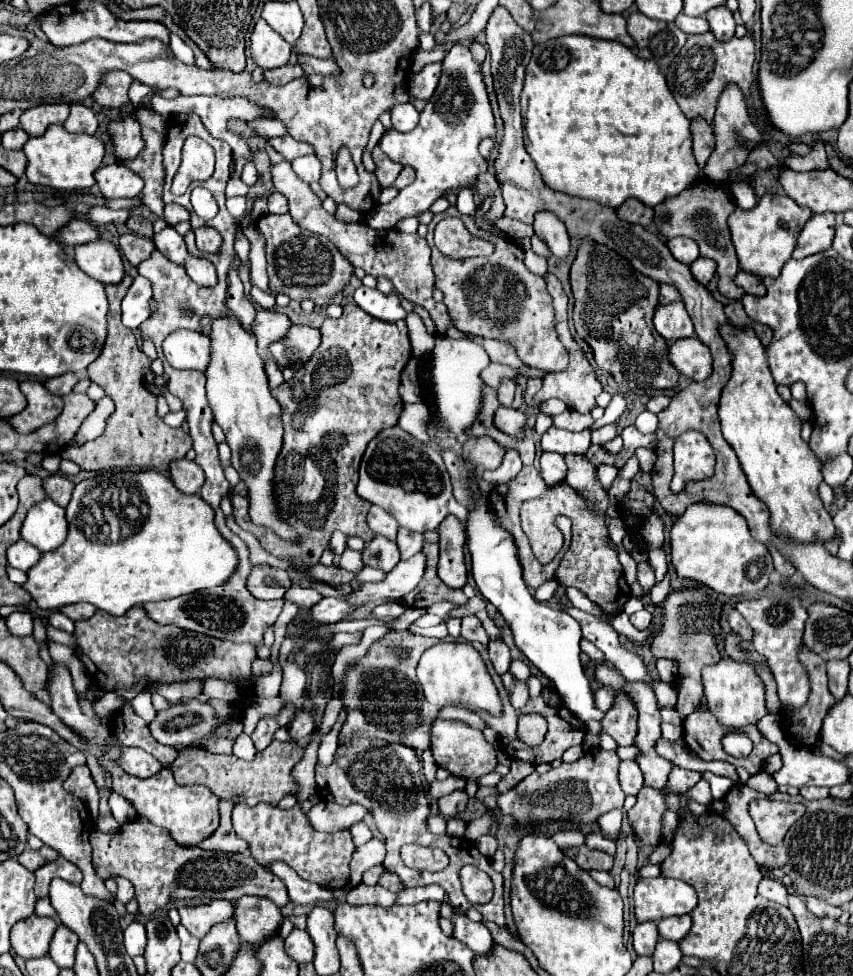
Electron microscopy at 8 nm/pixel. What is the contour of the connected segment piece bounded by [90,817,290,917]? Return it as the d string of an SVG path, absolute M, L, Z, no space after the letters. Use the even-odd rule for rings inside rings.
M134 819L124 823L114 833L102 833L94 829L90 833L92 865L100 879L124 877L136 887L136 901L140 913L150 917L154 911L168 905L168 901L182 897L204 897L204 899L226 899L234 901L242 895L258 895L272 899L278 907L290 903L286 885L282 879L260 867L248 853L222 853L204 851L200 847L182 849L172 841L164 827L150 823L148 819Z

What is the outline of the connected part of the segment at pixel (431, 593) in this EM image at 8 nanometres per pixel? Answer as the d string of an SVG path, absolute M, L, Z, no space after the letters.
M424 543L422 553L426 555L426 571L422 581L418 583L416 591L404 595L400 599L402 605L408 607L418 607L418 609L426 609L434 603L440 601L450 601L454 605L464 605L468 601L468 597L460 591L460 589L450 589L446 587L440 577L436 575L436 563L438 563L438 543Z

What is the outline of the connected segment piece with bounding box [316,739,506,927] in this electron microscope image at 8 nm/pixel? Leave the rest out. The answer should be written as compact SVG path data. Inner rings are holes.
M348 739L348 741L342 741L334 753L332 765L322 767L316 763L316 785L318 785L318 795L324 801L334 801L338 805L358 803L358 805L370 809L370 813L376 819L378 831L384 837L386 851L388 851L382 865L386 867L386 871L396 873L400 877L400 881L404 883L404 887L418 887L418 885L436 883L446 891L452 907L456 907L458 911L466 911L472 905L466 899L466 895L462 893L458 871L464 865L474 865L474 867L486 871L494 881L494 897L492 897L492 901L488 901L484 905L476 905L476 909L480 911L484 921L494 921L496 925L506 927L504 899L502 899L502 875L490 867L488 857L484 857L476 849L476 845L468 839L438 837L426 829L426 817L430 815L430 809L428 809L428 799L426 799L426 793L424 793L422 781L420 781L420 761L418 761L416 751L412 747L406 747L402 743L386 743L382 739ZM408 843L418 843L418 845L442 849L450 859L448 867L440 873L428 873L428 871L416 871L416 869L404 867L404 861L400 857L400 847L408 845Z

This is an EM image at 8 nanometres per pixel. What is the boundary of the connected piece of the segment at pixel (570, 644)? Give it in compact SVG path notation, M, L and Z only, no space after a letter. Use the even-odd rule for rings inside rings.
M480 493L476 507L468 513L466 533L472 555L472 575L478 585L478 591L504 617L504 621L514 633L518 649L542 675L546 675L554 683L562 703L578 719L602 721L604 713L594 705L594 691L590 689L590 679L586 677L586 671L580 661L580 639L582 639L580 625L568 613L552 609L550 605L542 605L532 597L522 579L522 569L518 565L512 537L500 525L496 525L496 517L488 507L488 493Z

